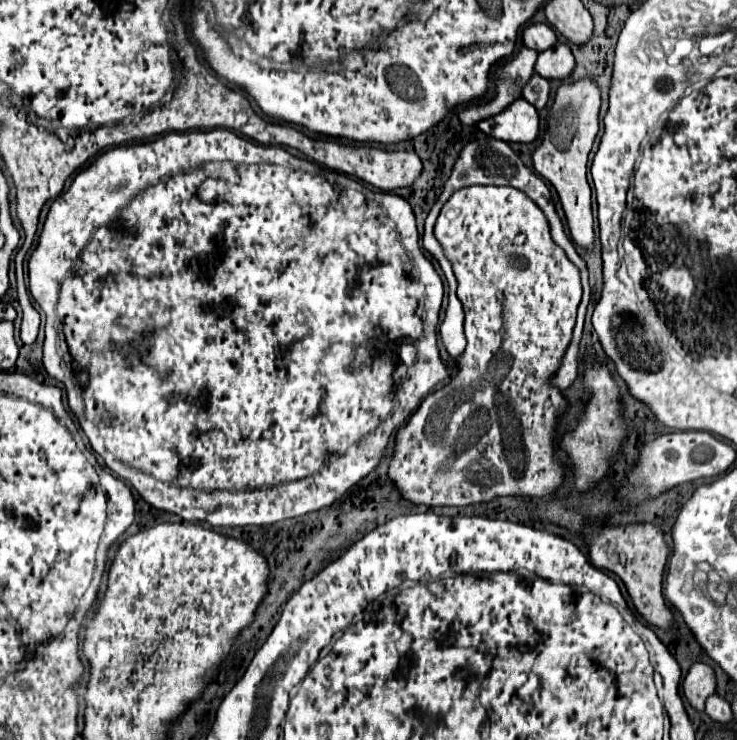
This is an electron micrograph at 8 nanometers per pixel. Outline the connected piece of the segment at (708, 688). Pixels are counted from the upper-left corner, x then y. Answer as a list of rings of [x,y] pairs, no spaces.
[[[693,663],[687,677],[683,679],[683,693],[691,707],[703,711],[705,699],[715,693],[715,673],[705,663]]]

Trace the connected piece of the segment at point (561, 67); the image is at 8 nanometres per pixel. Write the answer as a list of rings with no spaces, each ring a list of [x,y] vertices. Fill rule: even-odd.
[[[557,43],[549,51],[541,51],[535,63],[535,73],[543,75],[545,79],[565,79],[571,75],[575,67],[573,53],[567,45]]]

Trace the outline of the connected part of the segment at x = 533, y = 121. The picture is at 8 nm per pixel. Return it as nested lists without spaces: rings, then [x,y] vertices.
[[[519,97],[501,113],[479,121],[477,127],[483,133],[507,143],[531,143],[539,133],[539,113],[531,103]]]

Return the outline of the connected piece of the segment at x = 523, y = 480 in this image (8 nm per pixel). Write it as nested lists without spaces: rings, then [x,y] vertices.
[[[463,187],[457,189],[449,201],[443,205],[437,223],[435,223],[435,237],[445,249],[447,259],[453,265],[455,277],[459,281],[457,287],[457,297],[463,303],[465,311],[465,337],[467,337],[467,349],[459,357],[459,373],[457,377],[445,385],[443,389],[431,393],[425,397],[425,401],[419,405],[415,415],[409,419],[409,425],[401,427],[397,433],[397,443],[395,443],[395,457],[391,459],[389,465],[389,477],[401,491],[405,499],[417,505],[457,505],[465,507],[471,503],[483,503],[491,501],[495,495],[529,495],[529,497],[543,497],[547,493],[553,493],[561,481],[563,481],[563,465],[555,461],[553,457],[553,445],[551,437],[557,425],[557,415],[565,407],[565,399],[559,393],[557,387],[549,385],[549,377],[555,373],[555,369],[561,363],[561,357],[571,341],[571,331],[575,325],[575,315],[577,315],[577,305],[581,301],[581,281],[579,281],[579,269],[567,259],[561,247],[557,247],[549,235],[549,225],[543,215],[543,211],[523,193],[517,191],[515,187]]]

